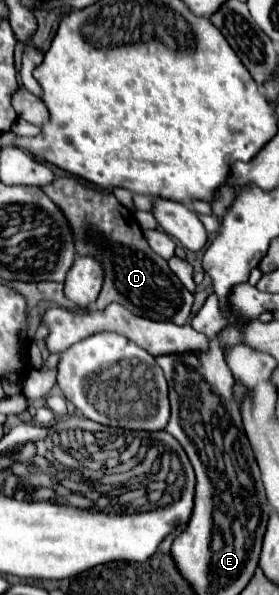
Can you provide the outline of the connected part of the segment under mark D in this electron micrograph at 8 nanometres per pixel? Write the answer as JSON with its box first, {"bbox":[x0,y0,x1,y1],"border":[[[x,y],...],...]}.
{"bbox":[42,176,194,326],"border":[[[74,176],[56,178],[52,184],[42,188],[56,204],[60,204],[64,216],[72,224],[72,232],[76,234],[76,252],[78,256],[92,254],[102,262],[104,268],[104,286],[96,300],[96,308],[106,308],[116,302],[136,312],[136,316],[144,316],[148,320],[172,322],[178,326],[188,324],[190,308],[194,302],[192,292],[180,284],[176,274],[168,268],[168,262],[160,258],[146,242],[140,226],[134,220],[134,214],[126,210],[114,194],[100,192],[96,188],[84,186]]]}

